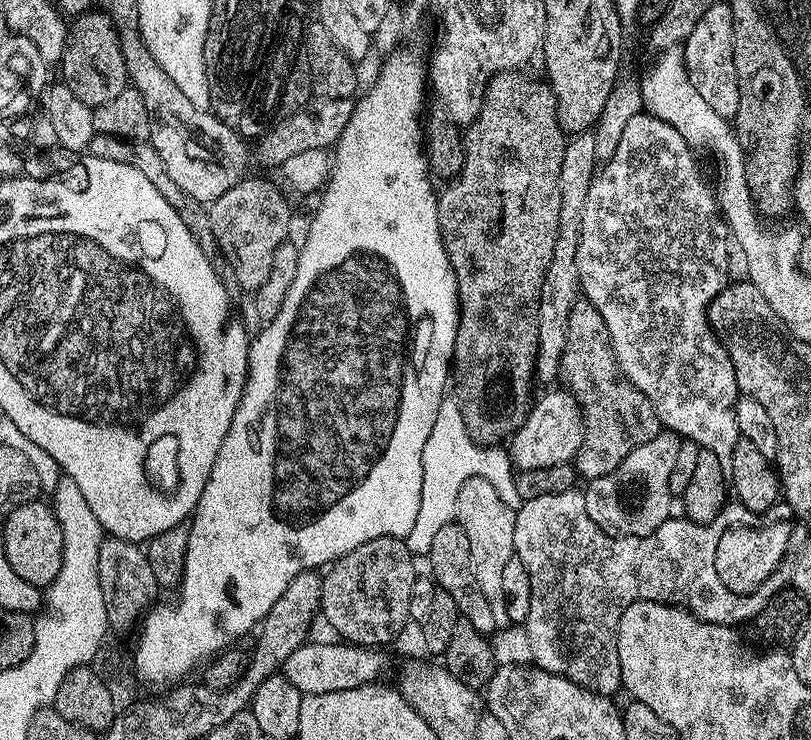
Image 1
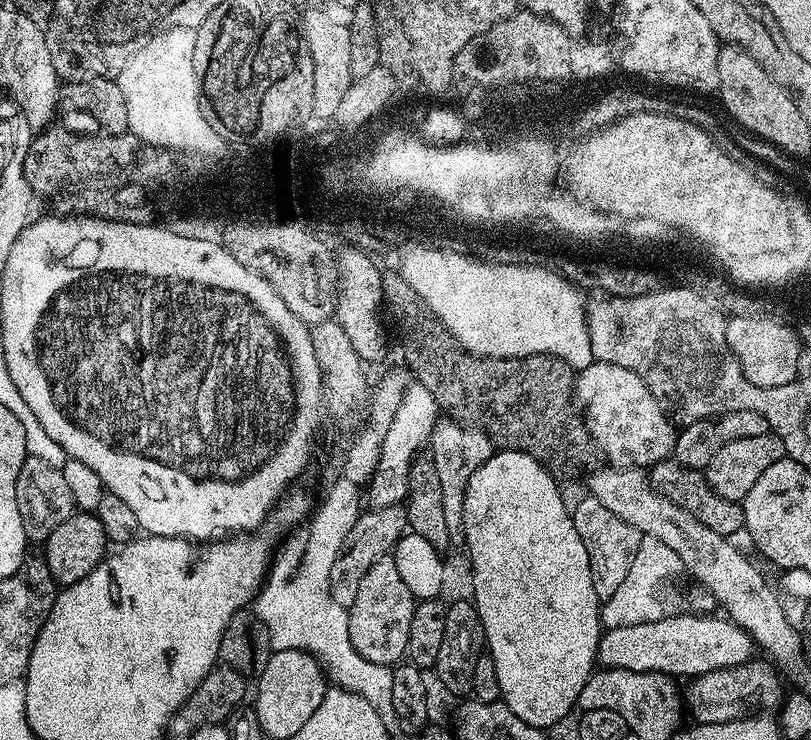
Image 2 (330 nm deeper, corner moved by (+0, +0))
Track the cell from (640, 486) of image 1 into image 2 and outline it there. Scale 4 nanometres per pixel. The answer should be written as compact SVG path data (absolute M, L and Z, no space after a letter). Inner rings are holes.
M590 494L580 500L570 512L574 522L574 530L578 530L578 538L582 538L582 546L586 546L586 554L590 554L590 570L594 578L594 590L601 601L607 602L618 594L618 588L626 582L626 574L630 574L630 566L638 554L642 537L634 526L622 522Z

